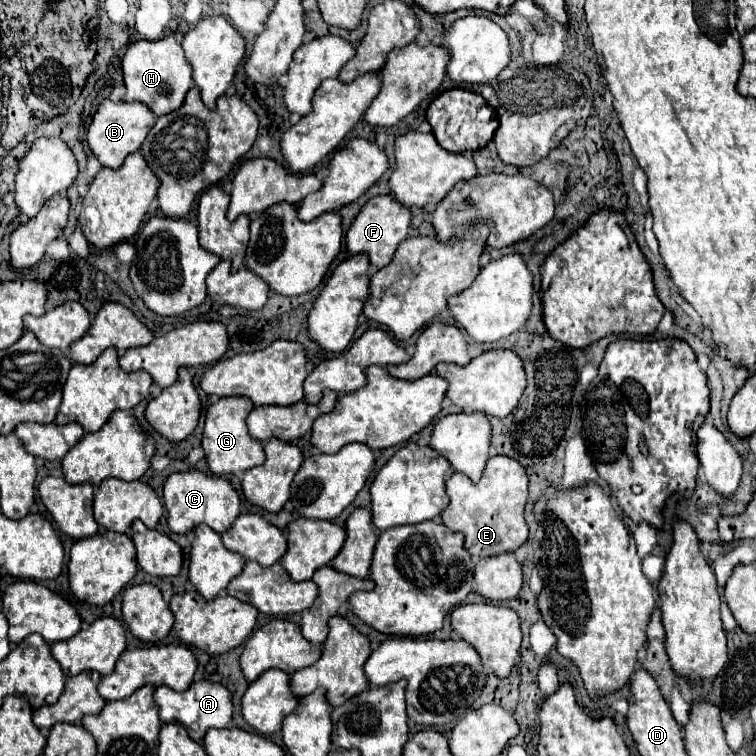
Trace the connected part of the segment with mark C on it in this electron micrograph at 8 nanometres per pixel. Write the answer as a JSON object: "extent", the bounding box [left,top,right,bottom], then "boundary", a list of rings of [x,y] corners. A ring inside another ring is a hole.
{"extent":[163,470,241,534],"boundary":[[[199,470],[171,474],[163,486],[163,500],[167,508],[167,526],[175,534],[185,534],[193,530],[197,524],[207,524],[215,532],[223,534],[231,528],[231,524],[239,516],[241,506],[239,494],[225,478],[203,474]]]}

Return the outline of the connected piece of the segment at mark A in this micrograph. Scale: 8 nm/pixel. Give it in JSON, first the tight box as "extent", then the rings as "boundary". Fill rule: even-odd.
{"extent":[153,680,233,744],"boundary":[[[199,680],[199,682],[193,682],[185,692],[175,692],[169,686],[159,686],[159,688],[155,688],[153,698],[159,706],[161,722],[163,724],[177,722],[177,724],[185,726],[189,738],[199,742],[199,744],[201,744],[201,740],[209,728],[225,728],[231,722],[231,714],[233,714],[231,694],[227,688],[223,688],[217,682]]]}

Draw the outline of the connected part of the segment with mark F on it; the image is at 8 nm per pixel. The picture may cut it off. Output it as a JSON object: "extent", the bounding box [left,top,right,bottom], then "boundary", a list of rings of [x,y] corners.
{"extent":[345,194,411,268],"boundary":[[[391,194],[369,198],[365,202],[365,206],[361,208],[361,212],[357,214],[357,218],[353,220],[353,224],[349,226],[349,230],[347,230],[347,236],[345,236],[347,252],[349,254],[367,254],[369,264],[373,268],[383,268],[393,258],[393,252],[395,252],[397,244],[407,238],[409,222],[411,222],[409,208],[405,208],[403,204],[393,200]]]}

